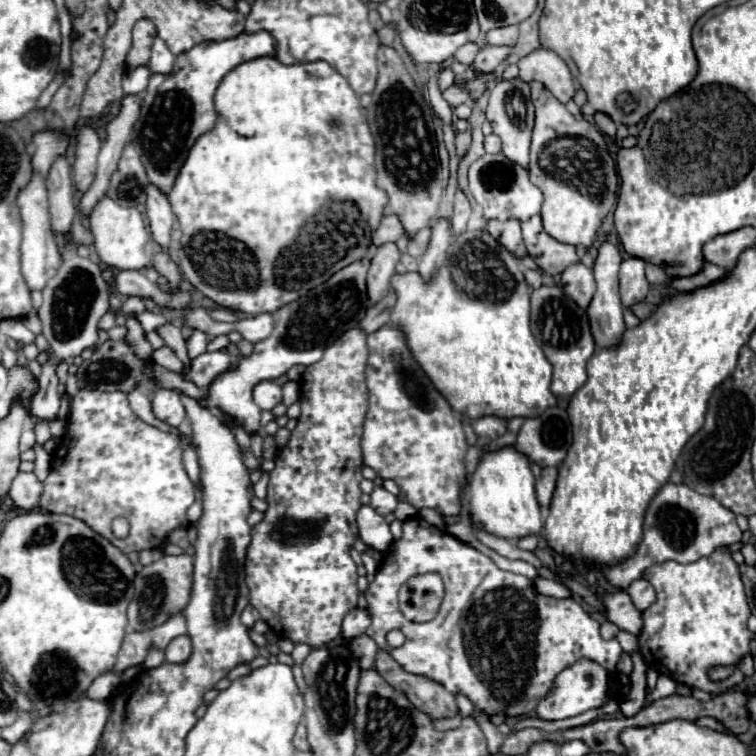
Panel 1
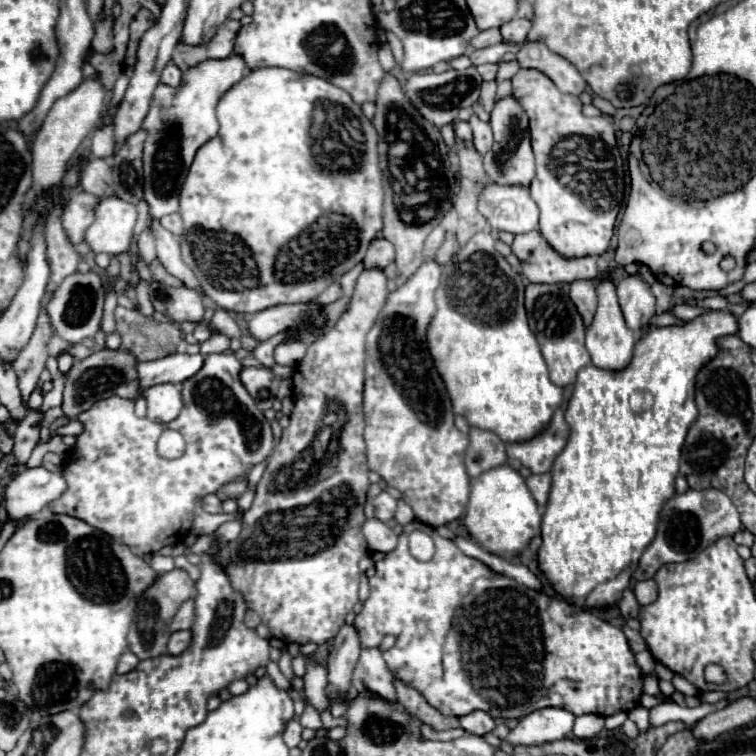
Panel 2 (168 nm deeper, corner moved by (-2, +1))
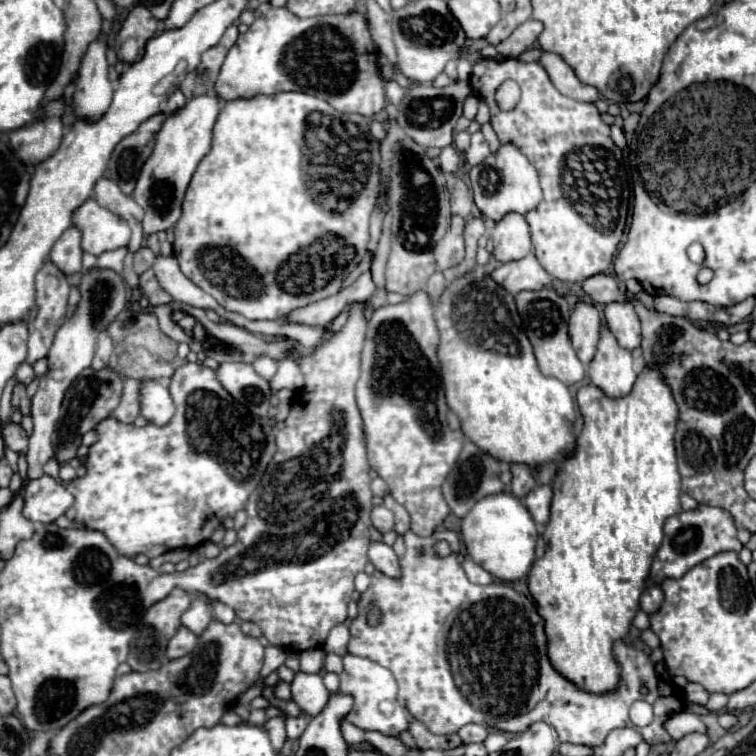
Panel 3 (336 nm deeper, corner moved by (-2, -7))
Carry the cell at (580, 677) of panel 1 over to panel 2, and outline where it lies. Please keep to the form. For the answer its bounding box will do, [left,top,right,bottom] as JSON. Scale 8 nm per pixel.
[507,708,575,746]

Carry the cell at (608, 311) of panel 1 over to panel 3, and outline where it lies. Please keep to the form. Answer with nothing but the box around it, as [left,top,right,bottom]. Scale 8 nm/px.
[587,324,637,396]

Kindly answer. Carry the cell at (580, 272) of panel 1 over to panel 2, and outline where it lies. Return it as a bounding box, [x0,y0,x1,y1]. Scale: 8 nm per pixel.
[569,280,597,328]

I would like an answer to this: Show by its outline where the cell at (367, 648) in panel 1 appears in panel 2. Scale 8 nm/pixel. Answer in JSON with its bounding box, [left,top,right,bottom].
[353,648,395,702]

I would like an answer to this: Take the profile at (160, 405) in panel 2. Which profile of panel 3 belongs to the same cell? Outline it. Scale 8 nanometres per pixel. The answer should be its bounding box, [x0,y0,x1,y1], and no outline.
[141,380,175,426]

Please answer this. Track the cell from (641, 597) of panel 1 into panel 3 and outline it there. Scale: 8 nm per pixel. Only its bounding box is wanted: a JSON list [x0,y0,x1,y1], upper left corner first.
[641,586,663,614]

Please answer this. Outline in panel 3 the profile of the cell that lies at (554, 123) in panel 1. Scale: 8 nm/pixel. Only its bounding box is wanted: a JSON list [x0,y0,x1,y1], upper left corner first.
[469,58,631,284]

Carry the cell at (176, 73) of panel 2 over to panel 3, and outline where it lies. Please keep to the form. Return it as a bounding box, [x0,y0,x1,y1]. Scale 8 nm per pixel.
[167,88,187,112]

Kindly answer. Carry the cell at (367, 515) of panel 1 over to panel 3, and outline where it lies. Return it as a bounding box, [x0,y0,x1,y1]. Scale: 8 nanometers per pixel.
[369,542,401,578]

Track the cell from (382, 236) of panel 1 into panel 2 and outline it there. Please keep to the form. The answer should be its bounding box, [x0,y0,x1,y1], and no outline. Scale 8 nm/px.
[363,238,395,270]

